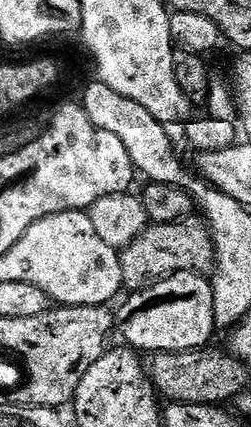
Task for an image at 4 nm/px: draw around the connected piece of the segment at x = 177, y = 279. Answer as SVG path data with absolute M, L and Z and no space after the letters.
M177 271L150 282L142 291L137 291L121 308L116 308L115 323L119 335L126 339L130 348L138 352L160 353L163 351L196 351L210 346L209 338L215 332L215 313L213 312L213 285L204 274L196 271Z

